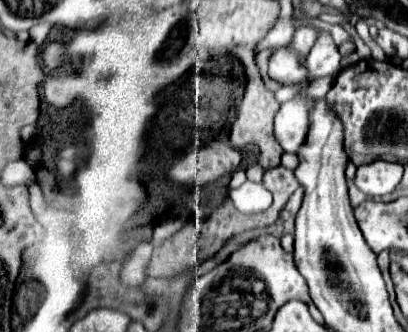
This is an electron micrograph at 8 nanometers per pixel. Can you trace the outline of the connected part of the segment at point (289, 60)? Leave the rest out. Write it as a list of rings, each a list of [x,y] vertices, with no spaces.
[[[310,27],[296,29],[292,41],[284,47],[276,47],[274,53],[270,55],[270,61],[268,61],[270,79],[278,81],[284,87],[308,83],[308,67],[300,59],[310,53],[316,39],[318,39],[318,33],[314,29]]]

